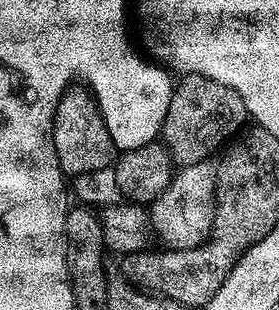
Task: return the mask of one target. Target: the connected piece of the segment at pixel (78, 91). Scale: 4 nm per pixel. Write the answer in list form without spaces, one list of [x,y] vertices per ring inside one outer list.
[[[71,85],[58,101],[54,113],[54,157],[57,169],[67,176],[92,173],[115,165],[116,151],[108,124],[104,124],[98,101],[85,85]]]

